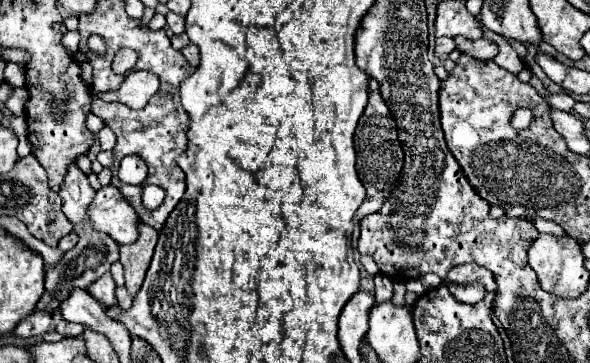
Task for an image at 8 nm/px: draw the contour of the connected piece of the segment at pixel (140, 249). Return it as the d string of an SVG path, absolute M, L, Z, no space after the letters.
M140 222L140 236L134 244L120 246L120 262L124 266L126 276L126 288L134 296L144 280L144 274L148 270L148 264L154 254L154 246L158 240L158 232L144 222Z

